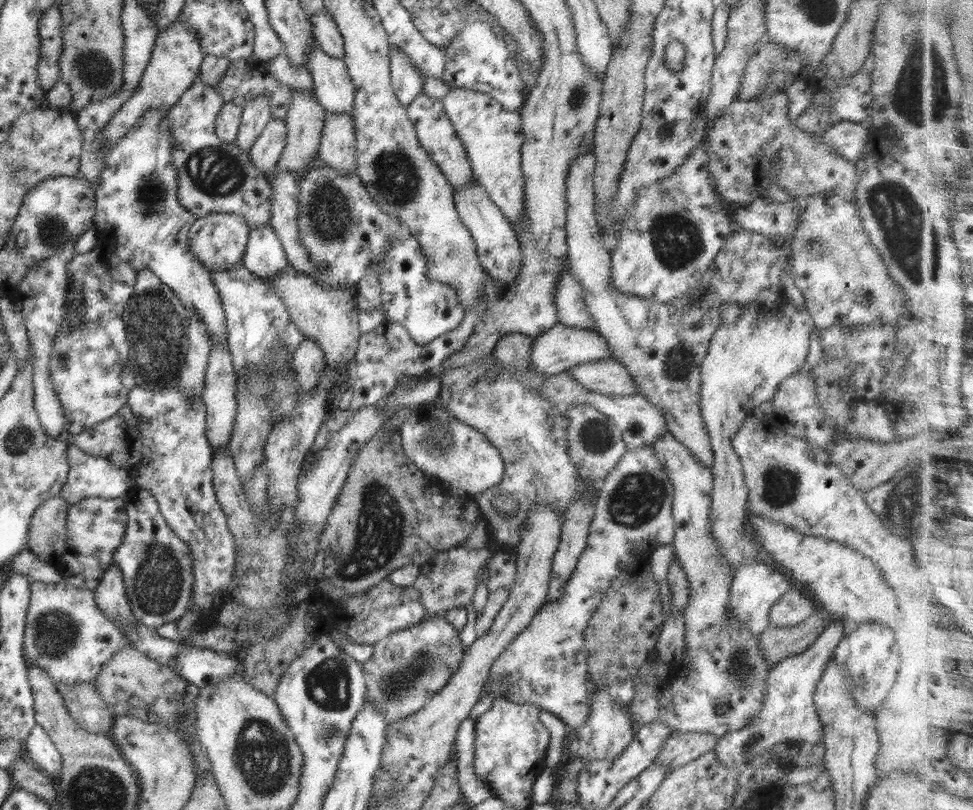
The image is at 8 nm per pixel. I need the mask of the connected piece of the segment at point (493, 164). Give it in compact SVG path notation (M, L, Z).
M460 88L448 90L442 102L446 116L465 146L475 182L486 189L506 220L517 228L525 211L524 175L521 171L521 148L525 136L520 113L504 109L488 95Z

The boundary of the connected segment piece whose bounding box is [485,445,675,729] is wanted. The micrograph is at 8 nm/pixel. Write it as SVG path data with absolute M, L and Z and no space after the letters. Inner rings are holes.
M645 445L640 449L632 449L632 451L627 451L622 459L619 460L615 468L612 468L612 472L608 472L608 476L604 478L602 487L598 490L596 495L596 512L594 514L590 532L587 538L587 545L584 547L583 553L578 559L576 568L572 572L572 577L568 578L568 583L564 585L563 596L557 598L554 602L546 602L541 607L541 609L536 613L536 616L532 619L532 622L522 631L508 646L501 652L497 659L494 661L492 668L487 674L487 679L485 680L485 692L493 692L494 698L498 697L504 700L511 700L515 703L522 704L533 704L542 710L548 710L551 714L560 717L560 720L565 723L565 725L570 729L575 729L584 724L588 724L588 716L590 716L590 707L588 706L588 686L586 686L586 680L590 676L589 666L587 665L587 654L583 649L585 645L584 631L588 628L589 620L591 616L596 612L602 597L610 589L612 585L612 580L615 580L619 575L626 571L628 567L636 564L639 560L643 559L644 556L655 547L662 544L673 544L675 537L675 526L674 518L672 513L672 504L674 502L673 496L674 485L670 483L666 471L664 471L664 465L660 465L660 460L656 457L656 451L654 451L654 446ZM546 660L553 660L554 667L550 670L544 668L544 663Z

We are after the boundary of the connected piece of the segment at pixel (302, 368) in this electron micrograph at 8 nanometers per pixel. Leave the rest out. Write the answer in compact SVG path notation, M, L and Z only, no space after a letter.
M305 338L292 354L293 368L301 382L299 386L303 390L311 390L321 379L325 369L325 358L318 343L311 338Z

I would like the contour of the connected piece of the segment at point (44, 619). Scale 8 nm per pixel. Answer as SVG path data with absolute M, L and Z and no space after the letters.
M64 576L62 581L54 584L32 582L23 638L25 663L27 666L39 664L57 687L65 682L93 682L110 657L131 643L131 640L122 634L121 629L97 607L95 594L90 590L73 586L68 576Z

